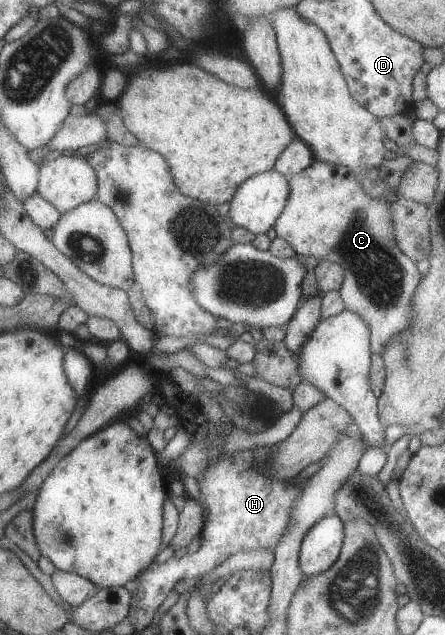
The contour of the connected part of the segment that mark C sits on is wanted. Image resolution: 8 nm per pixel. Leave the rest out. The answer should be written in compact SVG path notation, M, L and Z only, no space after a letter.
M313 160L304 170L290 176L287 183L286 204L273 224L276 236L289 244L296 255L313 256L319 261L334 261L342 268L343 281L338 291L343 300L343 310L364 320L370 333L370 352L382 356L384 346L398 332L410 328L412 324L410 300L418 282L422 280L422 274L418 272L415 262L402 254L396 246L389 203L378 198L368 198L356 177L352 172L348 172L348 168L324 164L317 160Z

